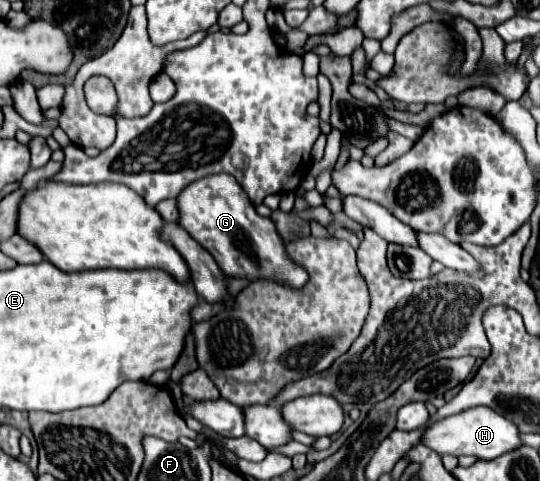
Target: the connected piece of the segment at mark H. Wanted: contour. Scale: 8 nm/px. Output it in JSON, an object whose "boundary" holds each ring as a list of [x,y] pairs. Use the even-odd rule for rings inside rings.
{"boundary":[[[477,406],[477,408],[469,408],[469,410],[461,412],[459,416],[449,416],[445,420],[433,424],[425,432],[423,444],[433,448],[437,454],[453,454],[453,456],[471,454],[481,460],[493,460],[493,458],[499,458],[507,452],[521,448],[523,440],[519,438],[517,424],[513,424],[505,416],[497,414],[493,408]]]}

